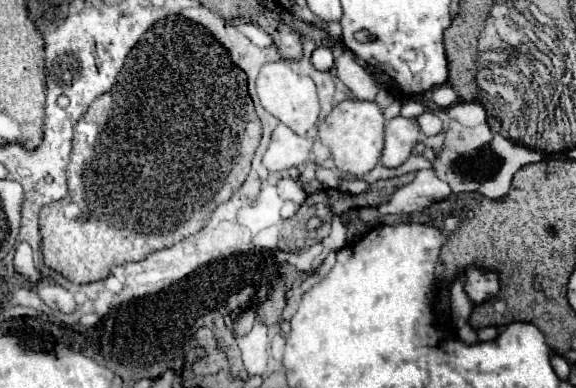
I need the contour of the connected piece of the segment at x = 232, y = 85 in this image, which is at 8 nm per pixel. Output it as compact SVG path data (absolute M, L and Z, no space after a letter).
M167 16L159 22L155 22L137 42L137 46L131 50L127 56L125 68L117 80L117 84L107 92L101 94L91 108L81 116L81 120L75 124L75 138L73 138L73 152L71 152L71 162L67 166L67 184L69 184L69 198L53 202L41 210L39 216L39 232L41 232L41 248L43 248L43 260L45 266L63 274L67 280L73 284L87 284L87 282L97 282L105 280L111 272L113 266L121 266L127 262L137 262L149 256L155 250L169 248L183 240L185 236L191 236L199 232L213 210L227 202L245 182L253 154L259 146L261 140L261 122L255 114L251 96L247 94L247 76L241 68L237 68L225 48L199 24L189 22L187 18L177 18L177 16Z

